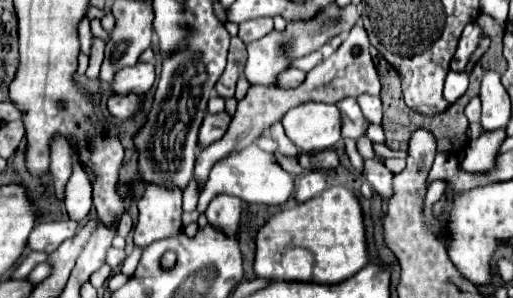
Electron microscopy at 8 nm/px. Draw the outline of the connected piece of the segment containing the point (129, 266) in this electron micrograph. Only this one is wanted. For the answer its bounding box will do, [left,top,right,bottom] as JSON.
[121,247,142,276]

